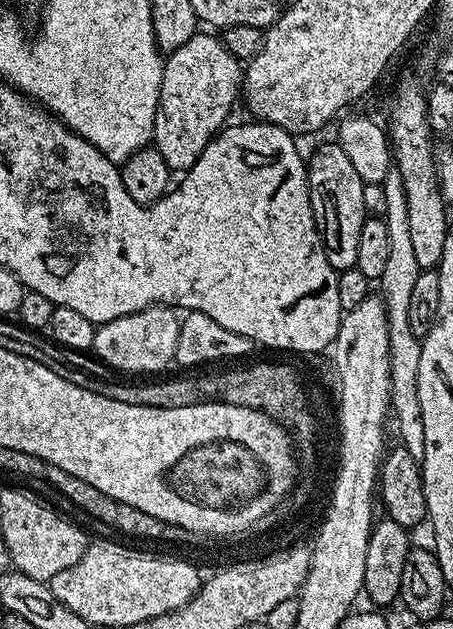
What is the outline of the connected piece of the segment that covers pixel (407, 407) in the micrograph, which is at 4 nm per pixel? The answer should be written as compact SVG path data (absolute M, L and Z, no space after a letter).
M393 170L386 174L383 186L386 192L386 212L383 218L386 230L390 230L390 255L386 270L378 281L378 292L385 308L394 310L394 408L395 411L396 408L400 411L399 443L405 448L422 450L426 446L426 434L422 430L422 405L418 403L418 358L422 358L422 340L414 334L414 330L410 330L410 318L406 318L406 313L410 310L410 294L414 291L414 282L418 282L418 274L422 270L418 266L410 238L406 190L399 172Z

